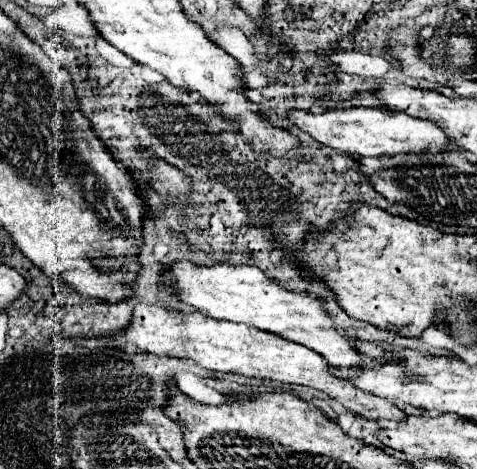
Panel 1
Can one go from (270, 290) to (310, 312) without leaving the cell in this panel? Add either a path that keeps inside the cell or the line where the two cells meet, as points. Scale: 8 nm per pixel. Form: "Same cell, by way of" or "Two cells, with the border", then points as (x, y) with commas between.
Same cell, by way of (291, 298)

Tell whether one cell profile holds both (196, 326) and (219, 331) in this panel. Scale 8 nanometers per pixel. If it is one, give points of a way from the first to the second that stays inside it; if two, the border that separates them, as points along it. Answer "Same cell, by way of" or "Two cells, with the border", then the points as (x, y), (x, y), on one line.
Same cell, by way of (208, 328)

